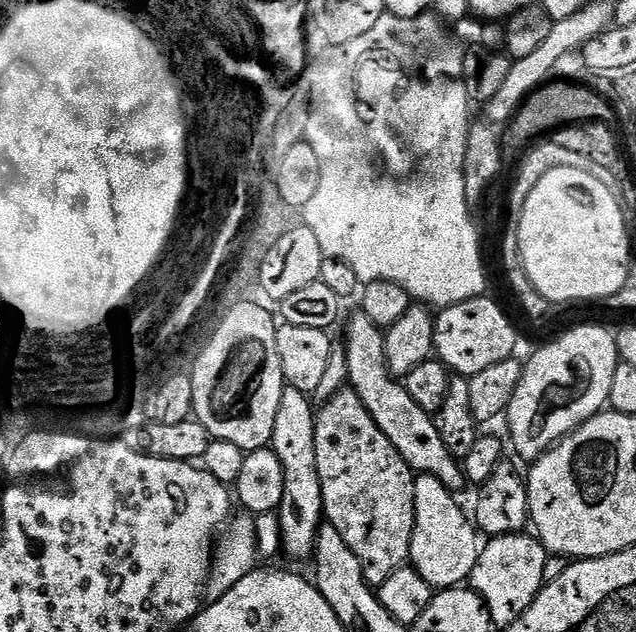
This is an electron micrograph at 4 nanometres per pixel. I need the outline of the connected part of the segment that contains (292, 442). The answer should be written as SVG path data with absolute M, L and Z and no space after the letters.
M290 387L284 388L281 411L277 411L277 423L273 423L269 446L277 459L281 459L281 467L285 471L285 495L279 504L277 518L279 517L279 533L283 536L283 549L291 557L310 558L314 554L319 526L325 521L321 479L317 475L316 412L316 406L308 394Z

